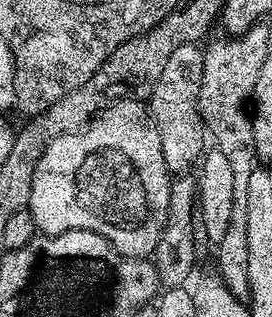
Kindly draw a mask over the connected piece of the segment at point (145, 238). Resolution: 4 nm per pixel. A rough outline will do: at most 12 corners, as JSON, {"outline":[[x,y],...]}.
{"outline":[[124,98],[44,149],[26,208],[148,260],[173,175]]}

